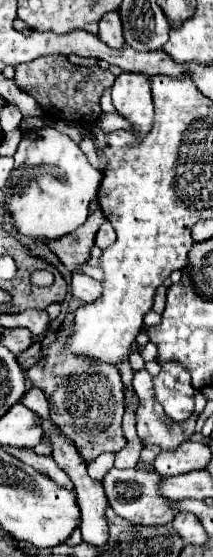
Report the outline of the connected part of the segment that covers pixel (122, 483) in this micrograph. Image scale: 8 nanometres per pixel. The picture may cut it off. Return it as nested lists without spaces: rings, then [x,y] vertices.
[[[112,469],[102,485],[108,497],[110,507],[124,519],[128,519],[132,525],[166,525],[176,517],[176,509],[168,503],[168,499],[158,491],[158,483],[162,481],[162,475],[156,471],[146,469]]]

